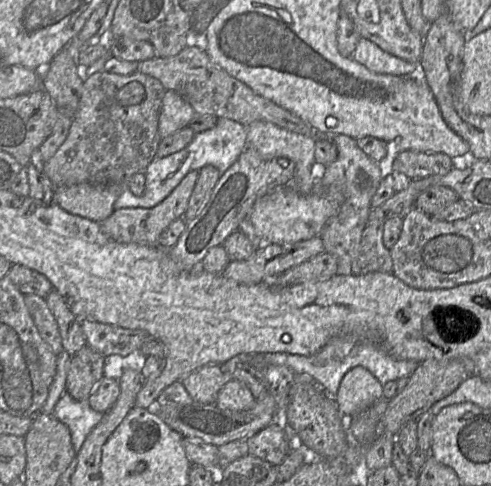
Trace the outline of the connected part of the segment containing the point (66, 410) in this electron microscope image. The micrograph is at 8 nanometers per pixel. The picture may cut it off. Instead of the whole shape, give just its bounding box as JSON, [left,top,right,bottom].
[52,391,104,454]

